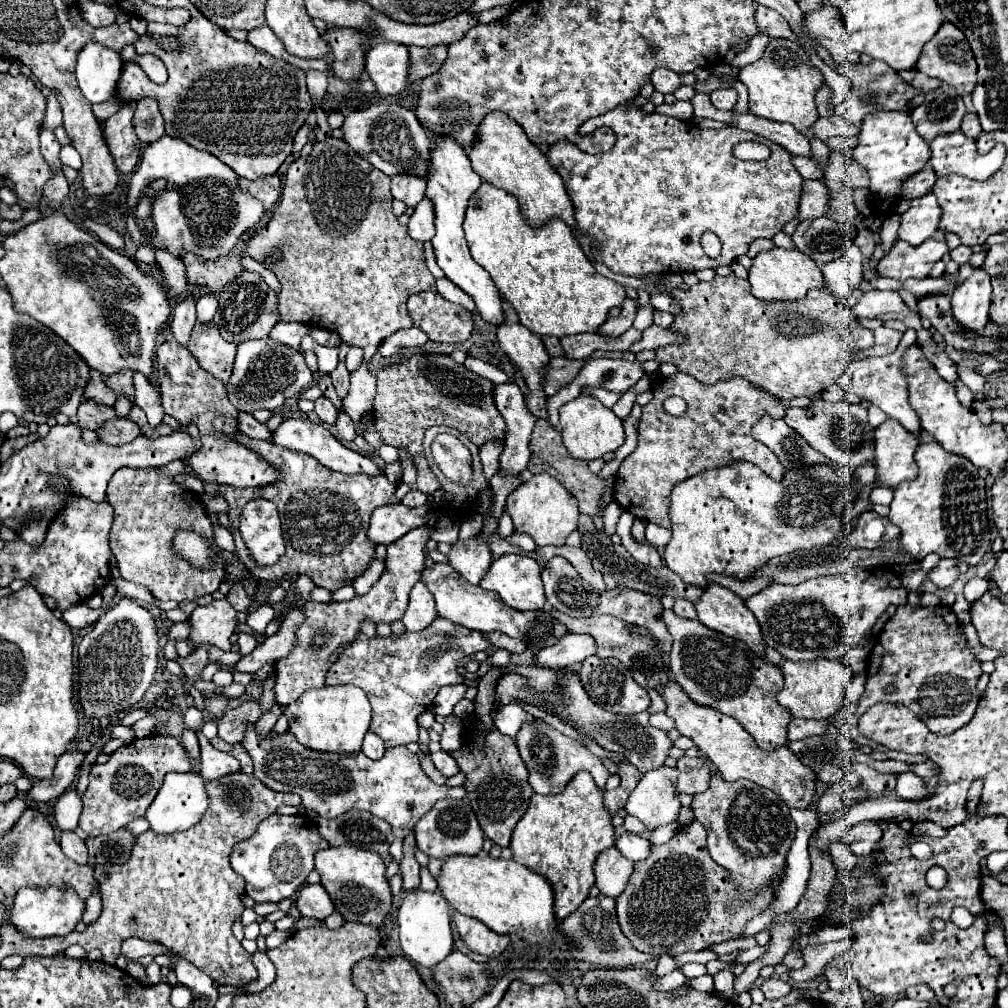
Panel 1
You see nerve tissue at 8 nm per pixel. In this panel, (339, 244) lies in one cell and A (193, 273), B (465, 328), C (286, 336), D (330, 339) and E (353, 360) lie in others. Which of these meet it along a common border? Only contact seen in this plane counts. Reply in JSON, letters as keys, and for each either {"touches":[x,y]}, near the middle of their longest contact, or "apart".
{"A":{"touches":[249,242]},"B":{"touches":[409,297]},"C":{"touches":[297,322]},"D":{"touches":[327,329]},"E":{"touches":[363,351]}}

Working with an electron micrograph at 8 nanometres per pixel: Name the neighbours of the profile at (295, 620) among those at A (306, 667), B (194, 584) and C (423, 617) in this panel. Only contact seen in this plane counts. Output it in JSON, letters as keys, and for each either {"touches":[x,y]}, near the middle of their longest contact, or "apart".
{"A":{"touches":[297,637]},"B":"apart","C":"apart"}

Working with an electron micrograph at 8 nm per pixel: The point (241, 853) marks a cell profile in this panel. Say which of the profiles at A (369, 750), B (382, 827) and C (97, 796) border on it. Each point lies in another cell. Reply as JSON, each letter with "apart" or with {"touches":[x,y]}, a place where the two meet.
{"A":"apart","B":{"touches":[320,834]},"C":"apart"}

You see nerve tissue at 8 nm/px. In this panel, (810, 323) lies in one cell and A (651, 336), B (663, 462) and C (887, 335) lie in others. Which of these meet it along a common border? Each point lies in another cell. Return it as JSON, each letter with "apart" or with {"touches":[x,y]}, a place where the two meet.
{"A":{"touches":[673,343]},"B":{"touches":[731,379]},"C":{"touches":[871,345]}}

